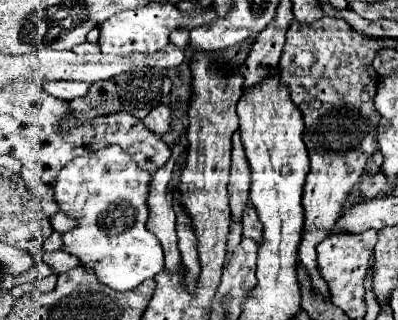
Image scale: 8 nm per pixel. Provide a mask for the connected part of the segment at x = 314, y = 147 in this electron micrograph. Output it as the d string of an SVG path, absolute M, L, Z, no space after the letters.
M320 18L312 24L292 20L280 58L280 78L304 116L304 144L310 154L310 172L302 194L306 236L302 236L298 258L310 272L314 288L328 300L330 294L326 292L326 282L318 276L316 268L316 244L332 232L350 190L364 172L368 156L376 152L378 112L372 100L378 74L372 68L372 60L378 50L378 40L354 32L346 20Z

